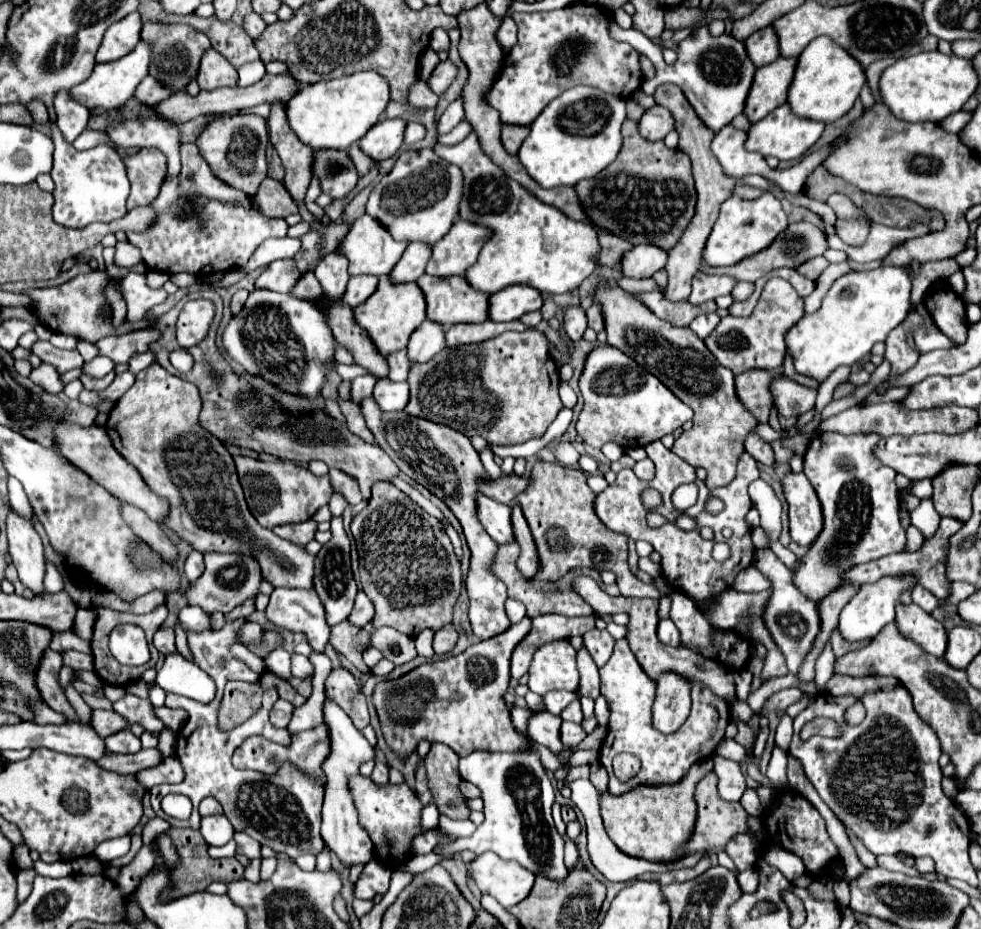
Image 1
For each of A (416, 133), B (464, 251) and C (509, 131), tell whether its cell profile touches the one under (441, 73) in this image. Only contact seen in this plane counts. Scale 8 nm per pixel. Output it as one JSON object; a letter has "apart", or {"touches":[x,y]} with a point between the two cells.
{"A":"apart","B":"apart","C":"apart"}

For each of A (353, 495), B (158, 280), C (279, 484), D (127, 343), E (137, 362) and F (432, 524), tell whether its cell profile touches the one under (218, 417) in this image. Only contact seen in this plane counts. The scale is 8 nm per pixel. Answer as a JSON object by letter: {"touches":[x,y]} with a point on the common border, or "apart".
{"A":{"touches":[352,476]},"B":"apart","C":{"touches":[291,461]},"D":{"touches":[156,341]},"E":{"touches":[153,354]},"F":{"touches":[374,483]}}

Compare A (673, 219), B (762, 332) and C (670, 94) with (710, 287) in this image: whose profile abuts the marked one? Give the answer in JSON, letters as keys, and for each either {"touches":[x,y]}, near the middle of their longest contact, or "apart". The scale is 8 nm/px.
{"A":"apart","B":"apart","C":{"touches":[691,284]}}

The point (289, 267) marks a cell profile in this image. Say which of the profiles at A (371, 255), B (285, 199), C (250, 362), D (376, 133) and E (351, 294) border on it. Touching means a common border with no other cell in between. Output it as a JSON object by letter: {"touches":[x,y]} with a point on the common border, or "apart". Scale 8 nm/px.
{"A":"apart","B":"apart","C":{"touches":[273,291]},"D":"apart","E":"apart"}

